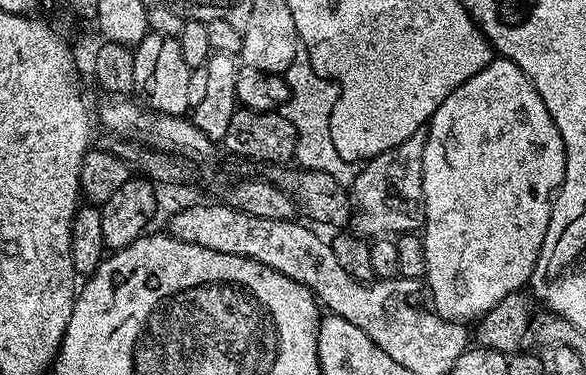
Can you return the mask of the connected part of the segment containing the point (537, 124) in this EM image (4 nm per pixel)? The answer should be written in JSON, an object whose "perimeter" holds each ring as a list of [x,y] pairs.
{"perimeter":[[[497,56],[490,64],[478,71],[462,87],[445,92],[444,102],[437,104],[432,111],[432,120],[426,126],[424,150],[422,151],[422,191],[424,192],[424,224],[422,236],[426,247],[426,271],[423,280],[426,282],[426,293],[432,296],[431,308],[444,318],[445,321],[459,321],[461,323],[475,322],[490,312],[506,295],[519,293],[532,280],[532,272],[538,263],[538,255],[542,251],[542,243],[546,239],[546,231],[552,214],[552,202],[556,199],[556,192],[564,181],[566,171],[566,151],[562,143],[562,135],[550,119],[550,111],[546,111],[546,103],[542,103],[542,95],[530,83],[530,79],[518,67],[518,63],[507,61]]]}

